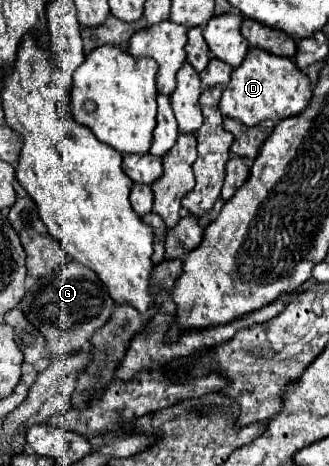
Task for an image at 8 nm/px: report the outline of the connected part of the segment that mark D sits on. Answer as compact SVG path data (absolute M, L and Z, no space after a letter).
M251 48L239 68L233 70L231 82L223 90L219 110L223 116L235 118L247 126L261 120L285 120L307 108L311 102L311 80L301 72L291 58L279 58L267 50Z

